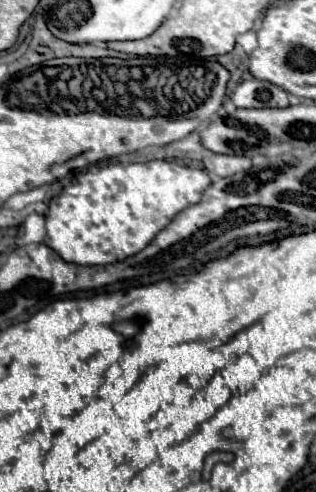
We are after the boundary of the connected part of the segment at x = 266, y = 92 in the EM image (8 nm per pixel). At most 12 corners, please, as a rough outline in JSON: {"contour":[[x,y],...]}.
{"contour":[[244,80],[236,108],[284,108],[288,94],[272,82]]}

